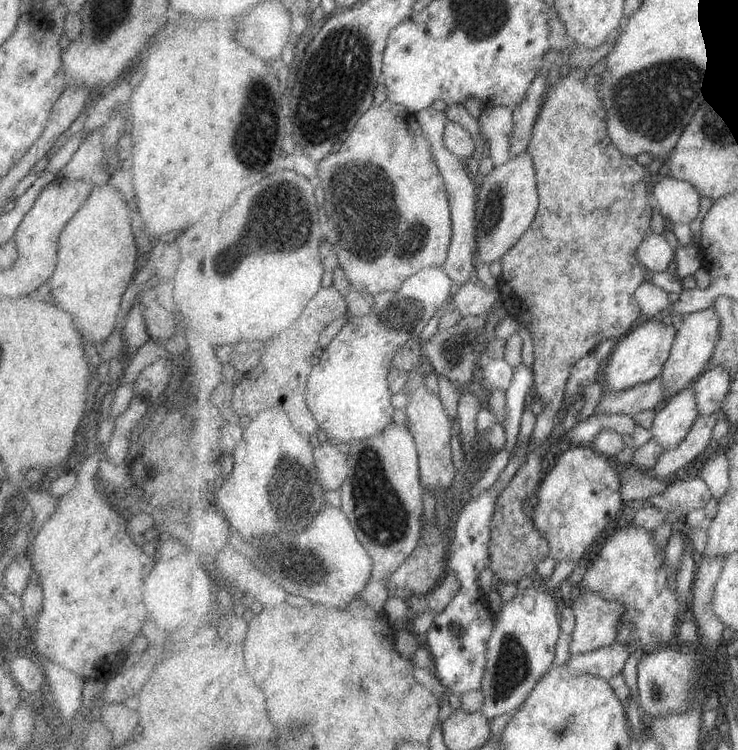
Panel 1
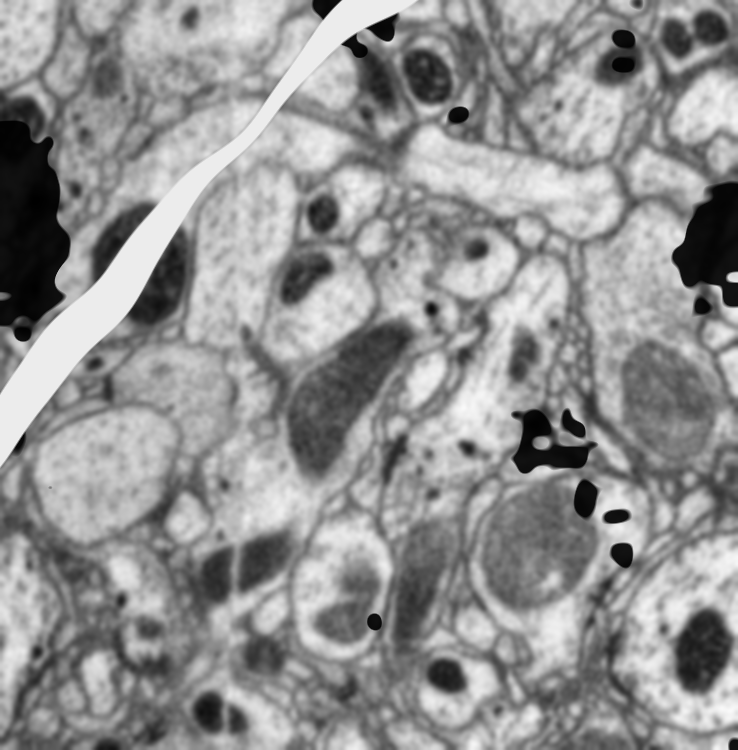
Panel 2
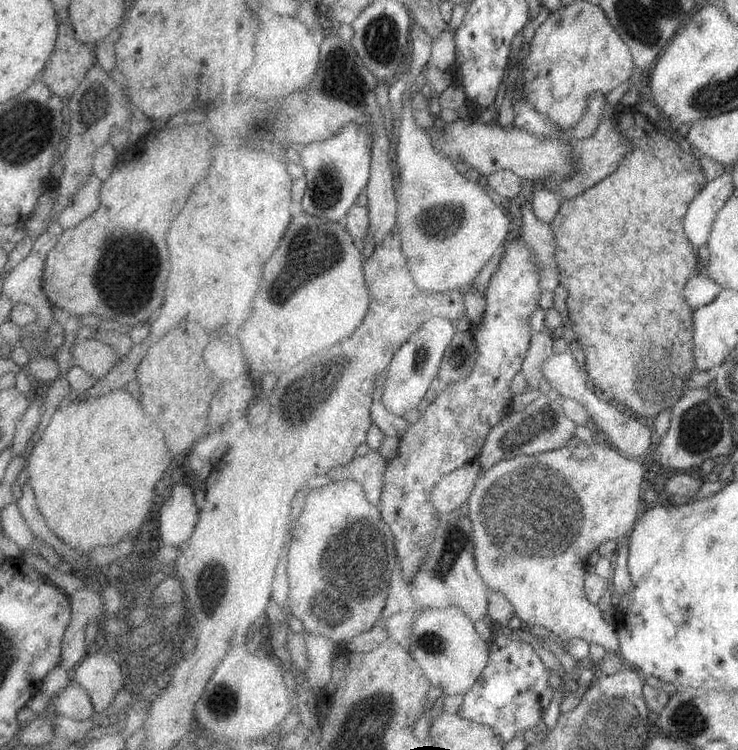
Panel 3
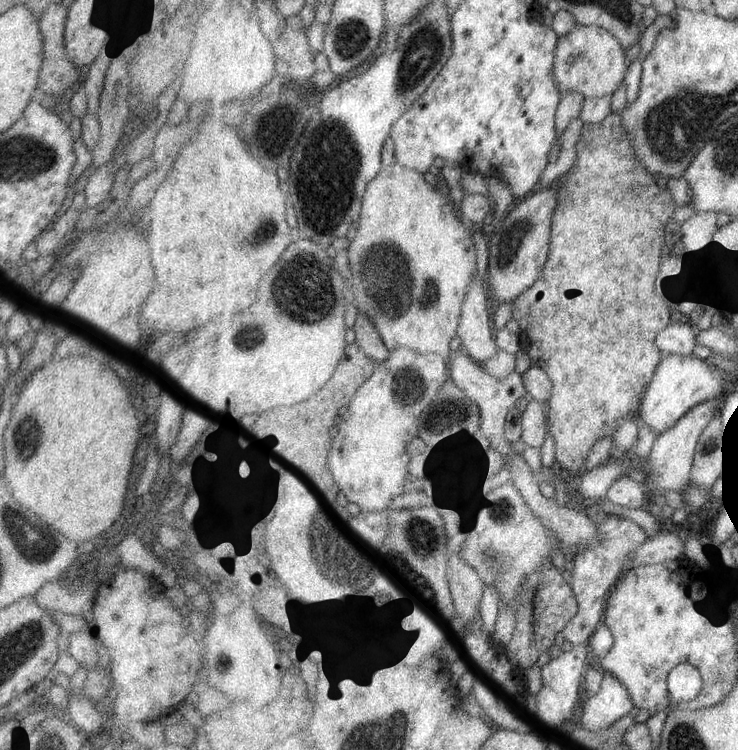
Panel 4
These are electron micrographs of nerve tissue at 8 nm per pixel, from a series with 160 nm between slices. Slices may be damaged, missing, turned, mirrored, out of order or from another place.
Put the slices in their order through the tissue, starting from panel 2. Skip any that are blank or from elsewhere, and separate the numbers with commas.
2, 3, 4, 1

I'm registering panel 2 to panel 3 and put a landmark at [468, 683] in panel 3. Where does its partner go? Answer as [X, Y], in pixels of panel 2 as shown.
[460, 710]

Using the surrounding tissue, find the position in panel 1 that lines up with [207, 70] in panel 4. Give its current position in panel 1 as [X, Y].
[213, 1]

